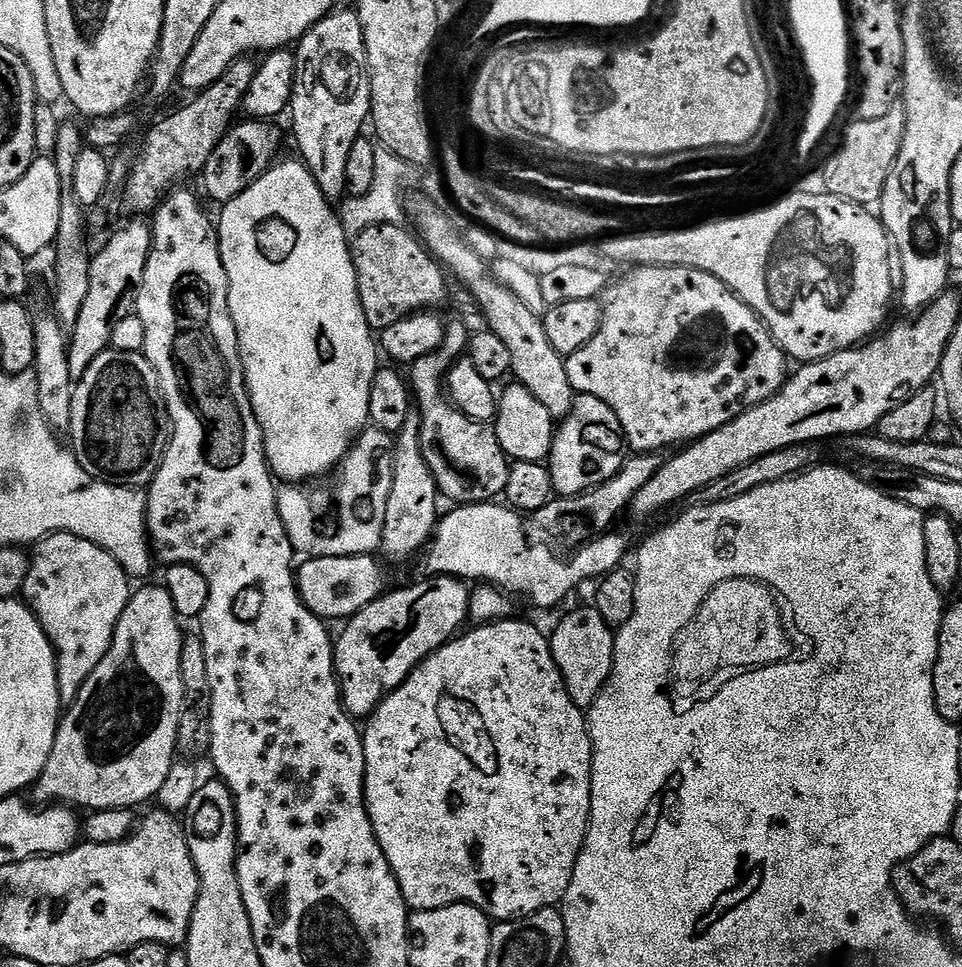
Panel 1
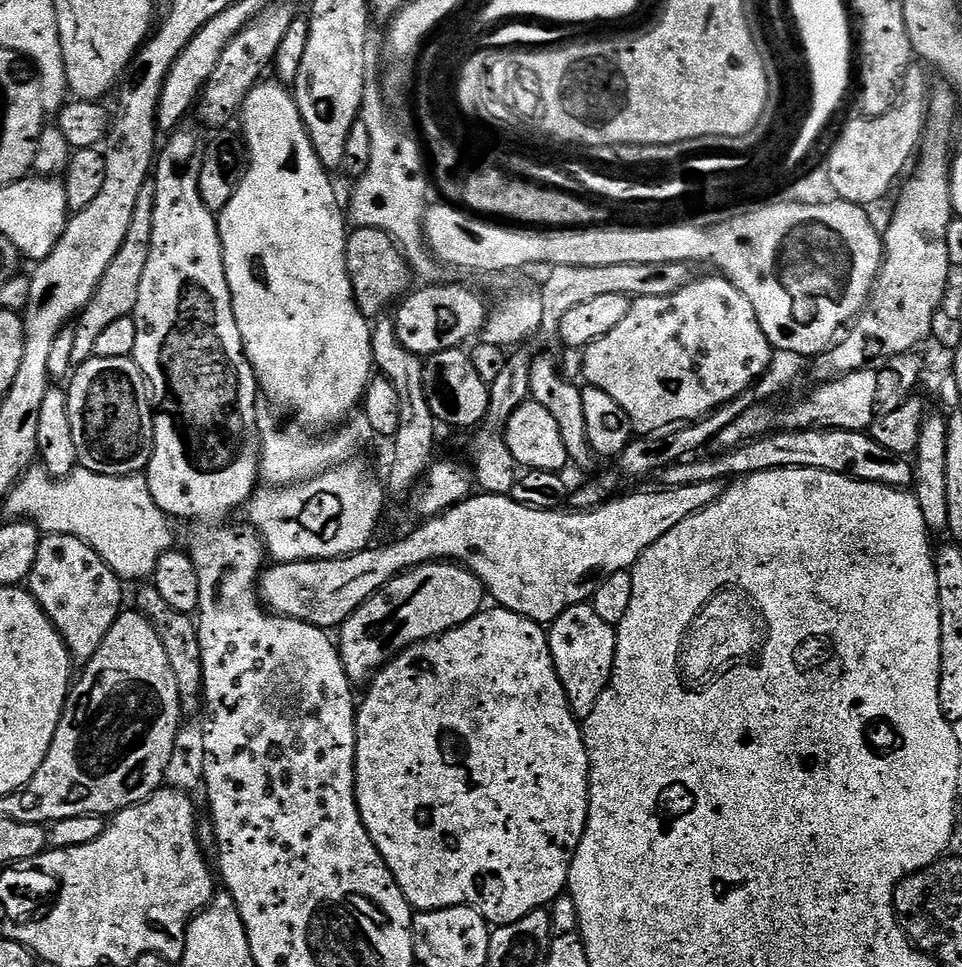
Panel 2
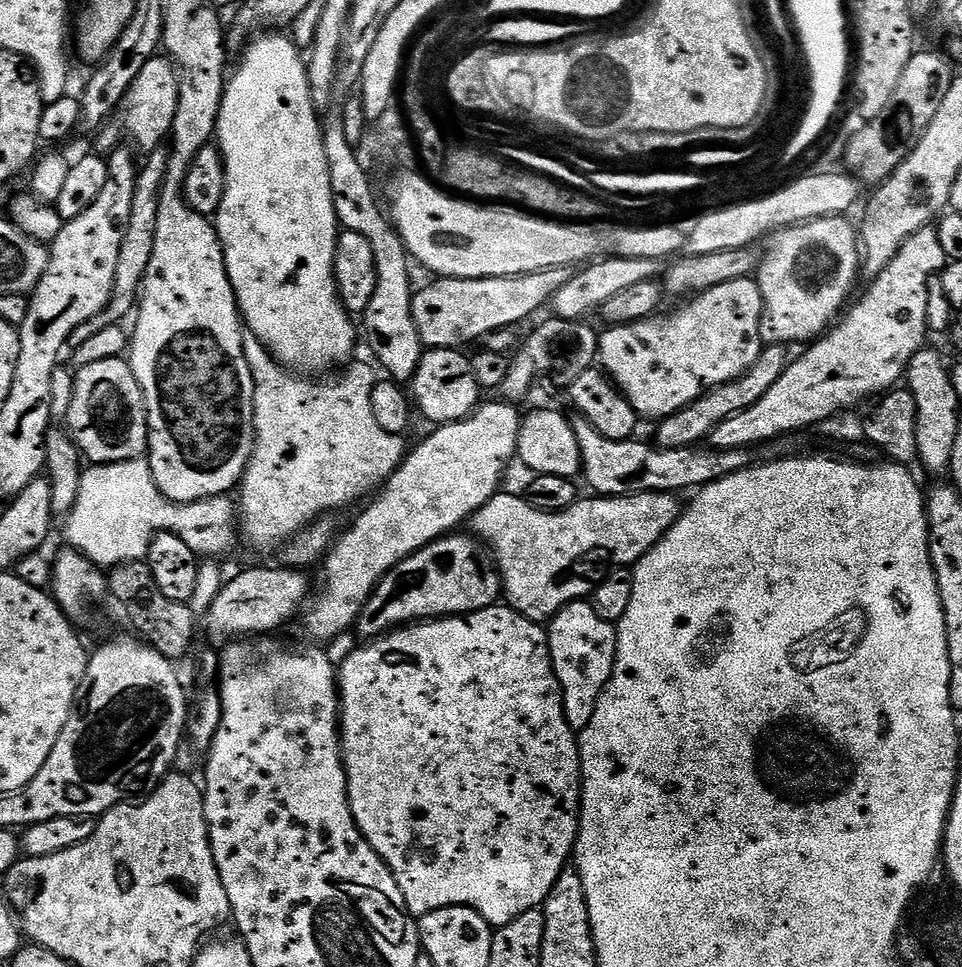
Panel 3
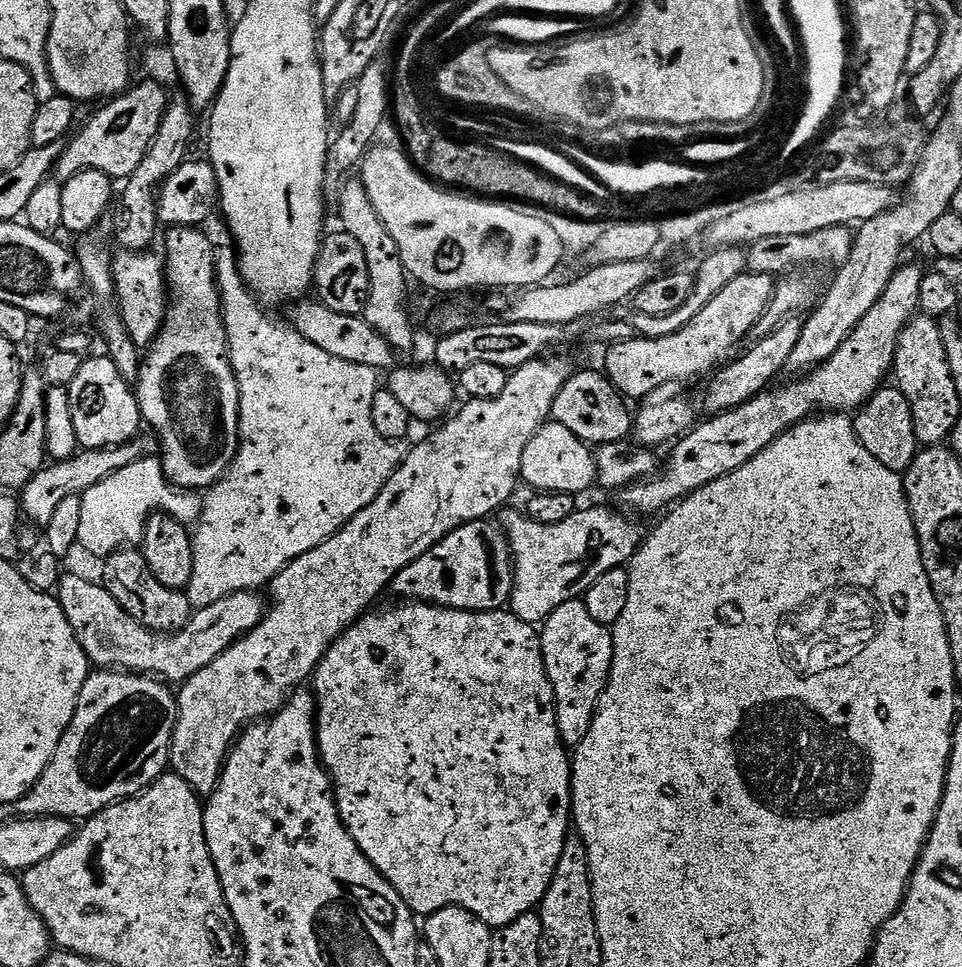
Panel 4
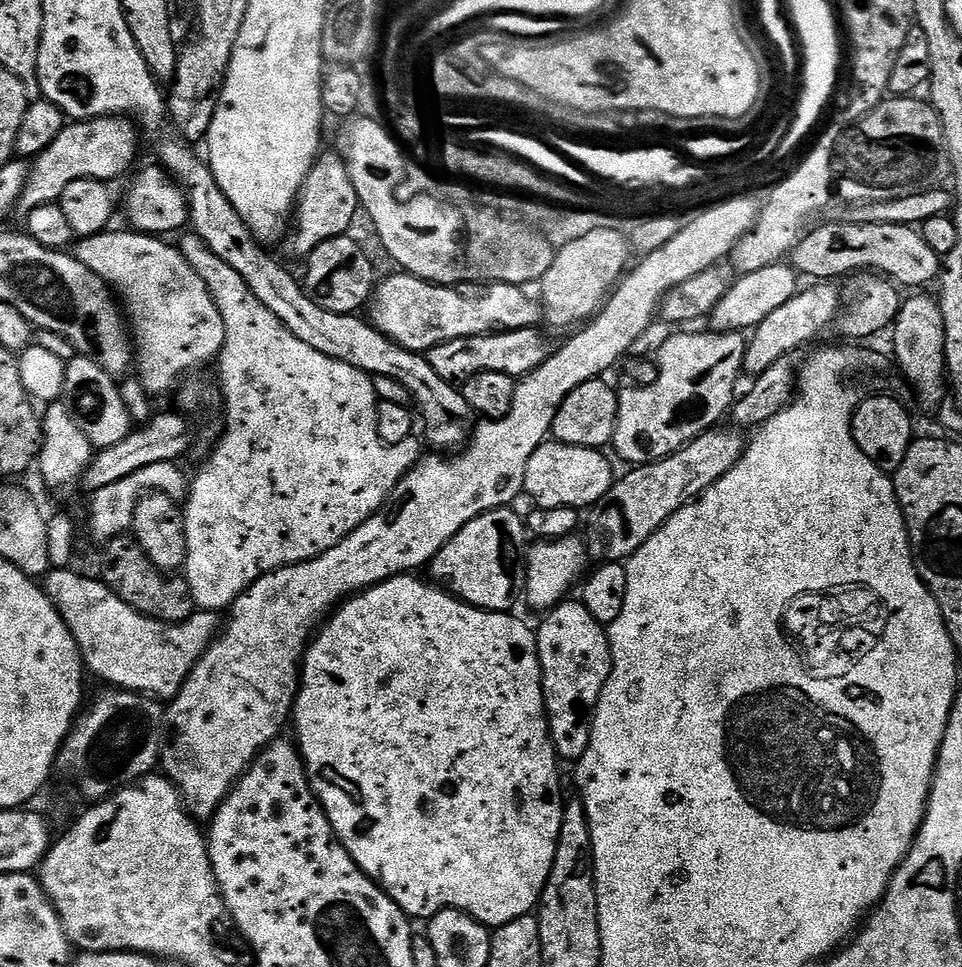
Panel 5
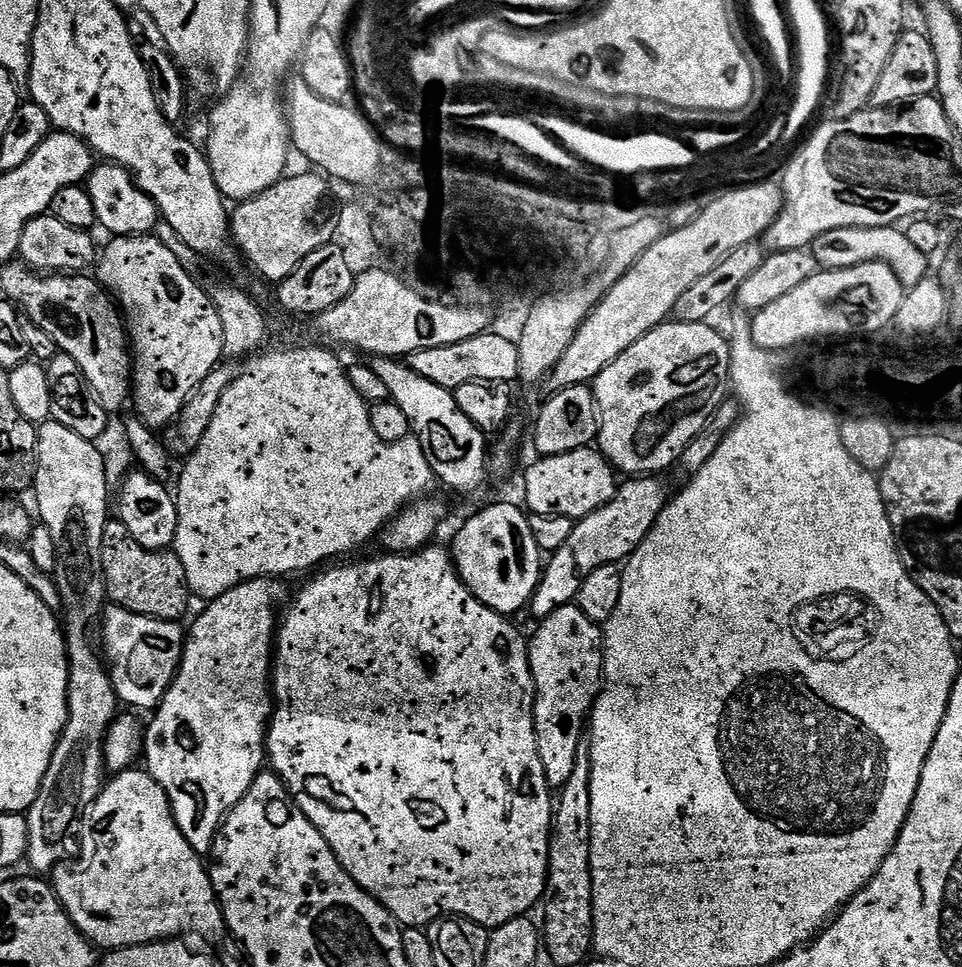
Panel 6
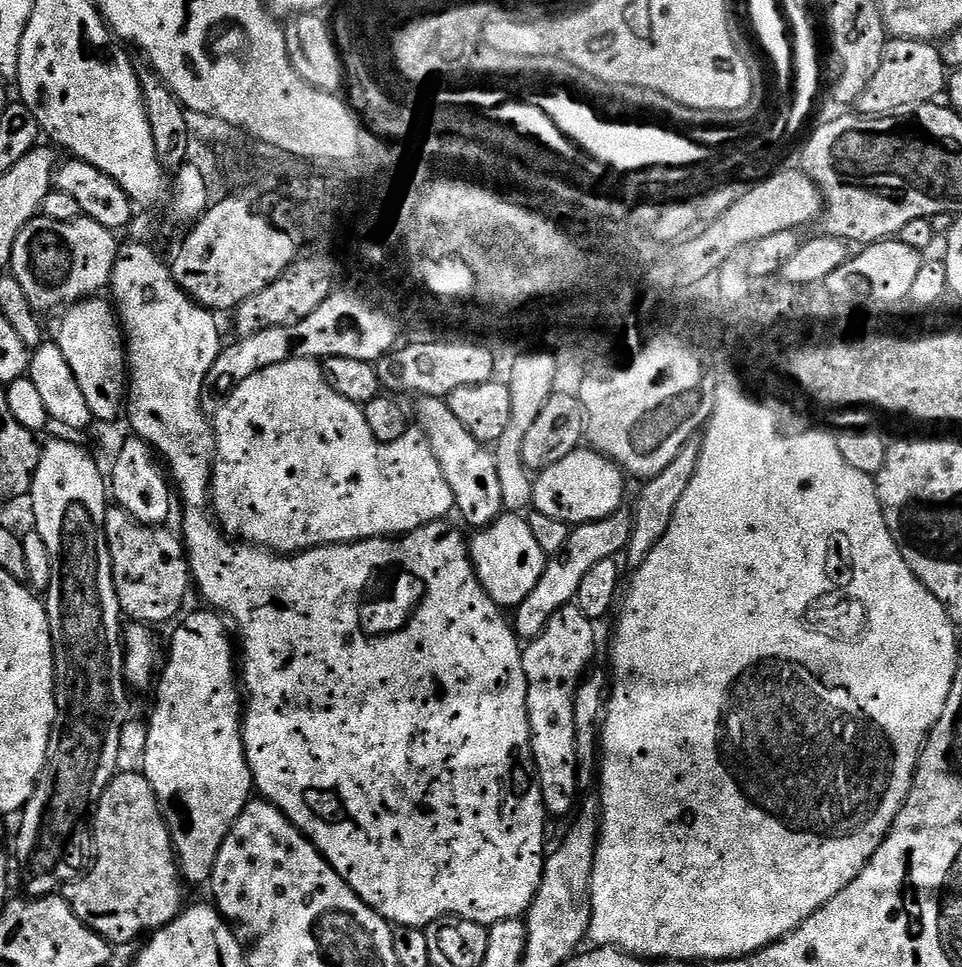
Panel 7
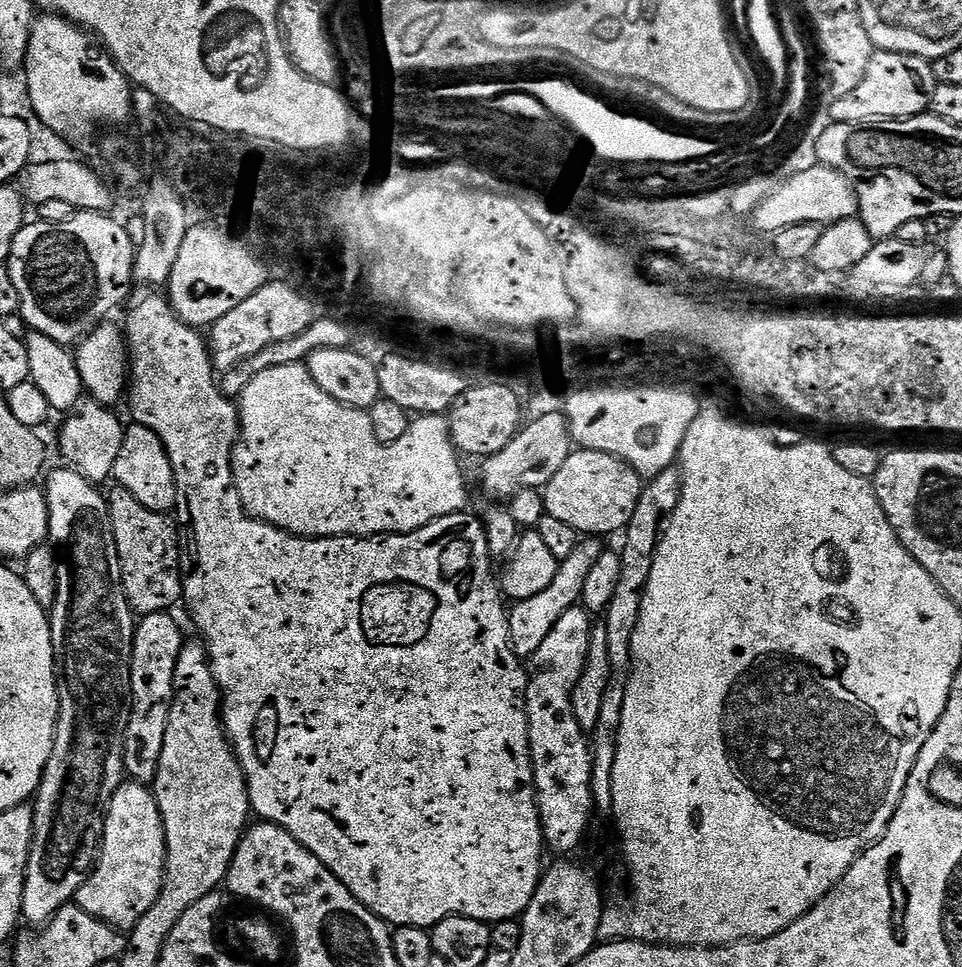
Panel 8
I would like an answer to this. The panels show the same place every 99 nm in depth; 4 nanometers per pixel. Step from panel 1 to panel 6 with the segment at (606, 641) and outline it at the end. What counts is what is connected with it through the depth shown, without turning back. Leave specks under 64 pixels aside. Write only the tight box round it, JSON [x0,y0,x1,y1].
[528,603,604,790]

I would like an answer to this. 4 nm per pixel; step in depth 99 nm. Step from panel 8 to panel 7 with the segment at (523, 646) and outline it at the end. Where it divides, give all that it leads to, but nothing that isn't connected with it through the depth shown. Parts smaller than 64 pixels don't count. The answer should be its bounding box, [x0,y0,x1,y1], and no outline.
[514,510,632,642]

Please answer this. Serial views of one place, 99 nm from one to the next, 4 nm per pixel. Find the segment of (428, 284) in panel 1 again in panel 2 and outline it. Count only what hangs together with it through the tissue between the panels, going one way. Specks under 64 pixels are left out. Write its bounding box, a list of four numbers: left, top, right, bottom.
[346,228,410,318]

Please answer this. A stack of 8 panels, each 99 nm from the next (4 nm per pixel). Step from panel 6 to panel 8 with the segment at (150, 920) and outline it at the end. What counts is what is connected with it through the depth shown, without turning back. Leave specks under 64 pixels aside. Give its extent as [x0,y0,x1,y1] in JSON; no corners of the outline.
[74,782,166,930]

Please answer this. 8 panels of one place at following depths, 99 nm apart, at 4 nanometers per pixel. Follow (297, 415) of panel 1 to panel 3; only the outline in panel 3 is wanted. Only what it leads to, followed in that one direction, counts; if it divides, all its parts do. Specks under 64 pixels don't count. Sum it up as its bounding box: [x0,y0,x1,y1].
[214,35,358,374]

